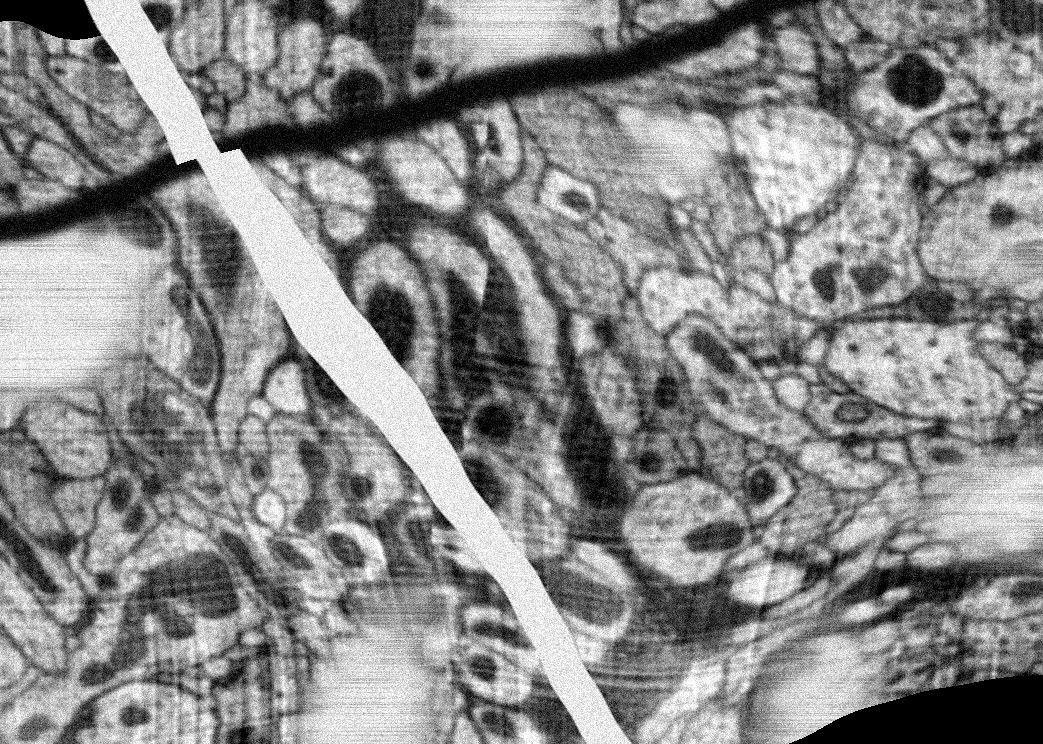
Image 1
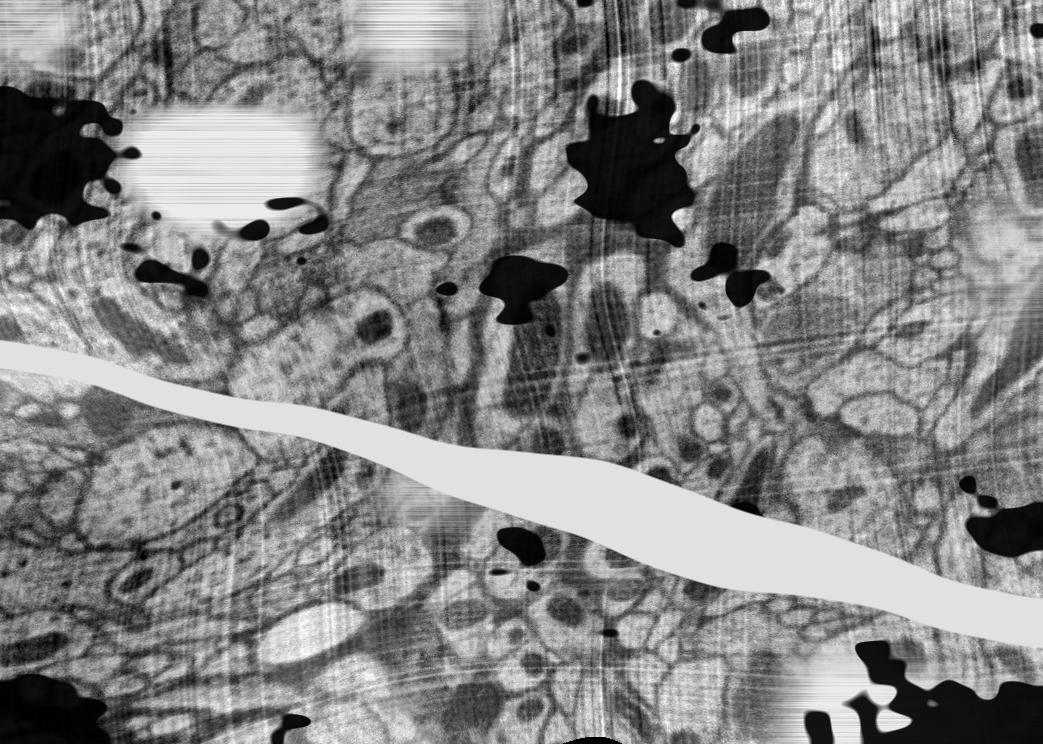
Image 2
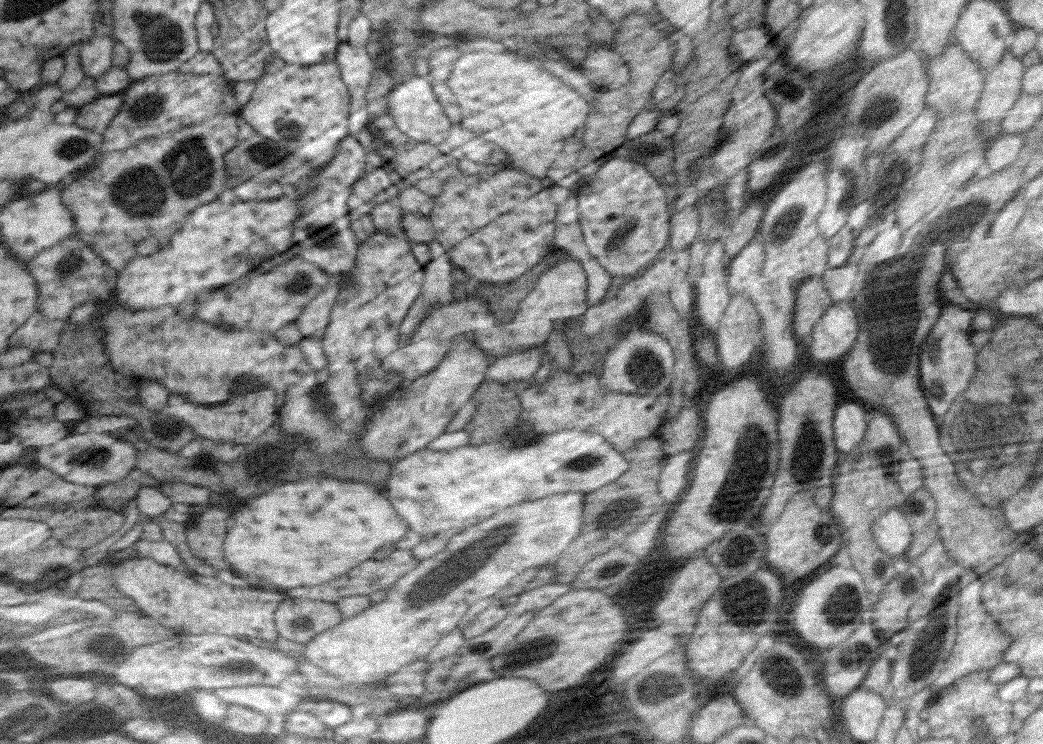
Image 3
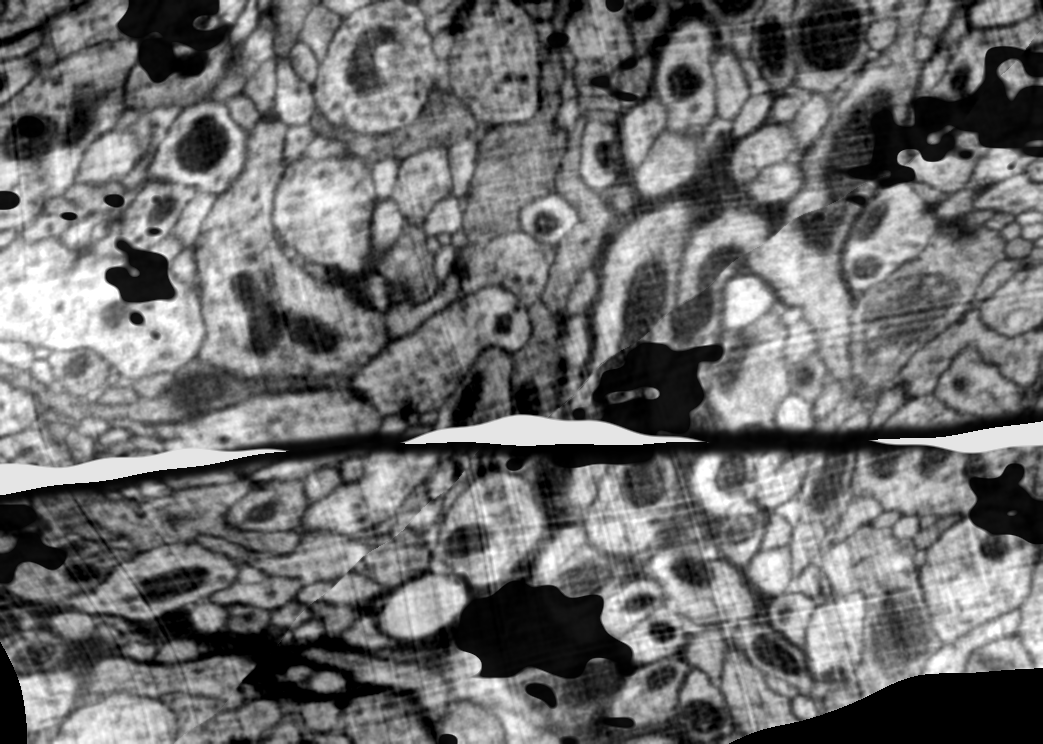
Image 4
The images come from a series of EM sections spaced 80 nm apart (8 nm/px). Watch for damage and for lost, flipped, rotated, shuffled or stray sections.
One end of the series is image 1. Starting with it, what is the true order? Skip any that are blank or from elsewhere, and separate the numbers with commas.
1, 4, 2, 3

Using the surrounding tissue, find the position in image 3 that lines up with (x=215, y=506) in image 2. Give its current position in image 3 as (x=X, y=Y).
(x=359, y=569)

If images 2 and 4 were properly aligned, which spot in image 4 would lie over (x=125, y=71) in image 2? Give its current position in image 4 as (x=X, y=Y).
(x=249, y=29)

